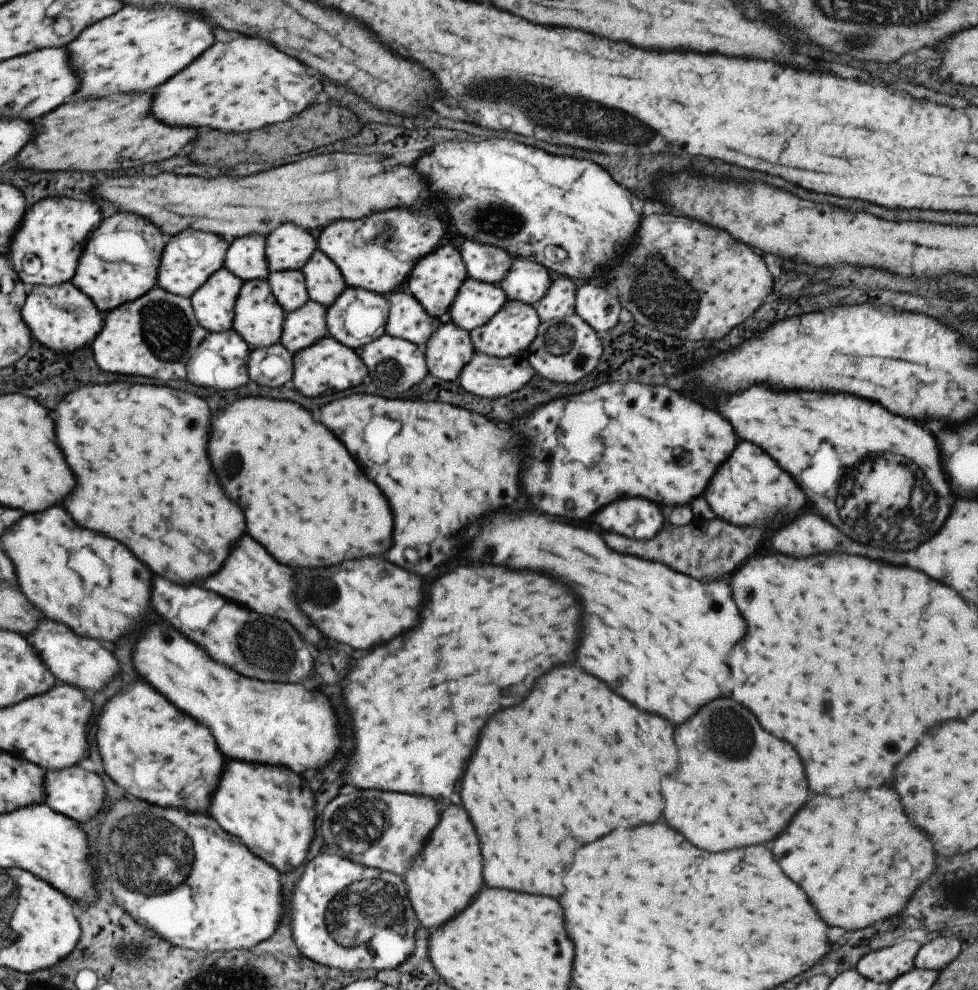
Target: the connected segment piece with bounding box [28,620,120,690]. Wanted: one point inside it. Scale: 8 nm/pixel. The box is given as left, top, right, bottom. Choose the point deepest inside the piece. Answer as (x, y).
(77, 661)

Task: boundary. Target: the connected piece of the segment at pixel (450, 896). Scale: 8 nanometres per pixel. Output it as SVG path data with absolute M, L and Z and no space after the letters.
M450 806L444 810L426 846L403 878L418 920L428 932L439 930L471 902L482 886L482 854L474 826L462 808Z

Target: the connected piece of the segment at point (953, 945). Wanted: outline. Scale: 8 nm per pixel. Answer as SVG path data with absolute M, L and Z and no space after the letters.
M928 936L915 956L915 968L940 972L948 966L962 950L962 940L948 936Z

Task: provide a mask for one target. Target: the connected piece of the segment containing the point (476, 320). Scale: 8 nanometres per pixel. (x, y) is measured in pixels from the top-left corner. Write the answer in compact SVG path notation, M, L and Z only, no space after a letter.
M468 277L460 286L451 306L451 321L470 332L486 324L508 300L500 285L477 281Z

